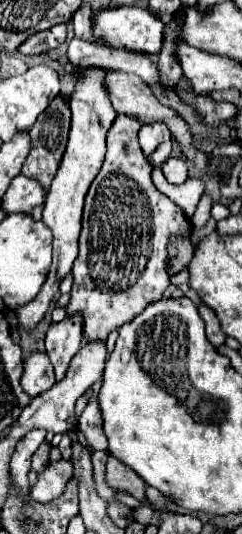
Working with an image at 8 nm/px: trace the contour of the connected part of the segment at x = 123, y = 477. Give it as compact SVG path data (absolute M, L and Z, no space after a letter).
M112 455L108 457L108 463L106 463L106 483L116 491L130 493L138 501L144 497L144 491L146 491L146 483L142 483L142 479L130 467L120 463Z

